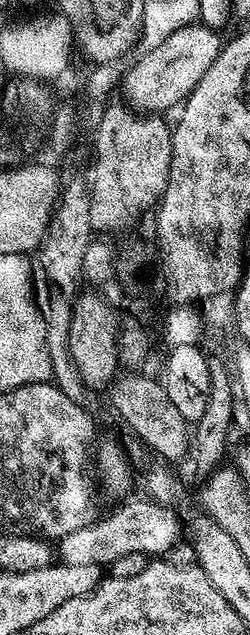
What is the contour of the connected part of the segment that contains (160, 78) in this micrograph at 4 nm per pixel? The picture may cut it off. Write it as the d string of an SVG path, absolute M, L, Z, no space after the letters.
M196 25L191 28L192 43L196 47L184 47L183 30L171 33L160 45L154 45L144 51L145 55L123 72L122 90L137 112L164 113L171 107L179 108L188 95L202 81L206 69L214 65L222 46L222 39L215 30L205 25Z

